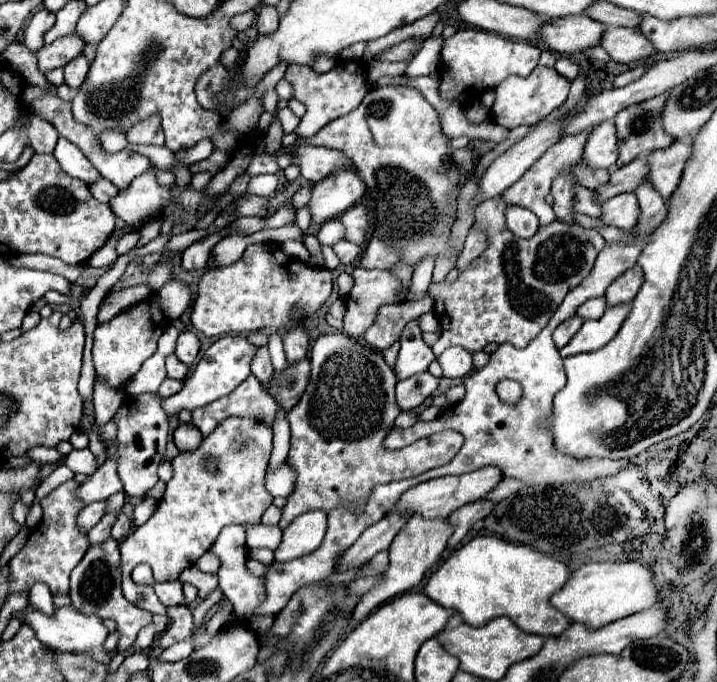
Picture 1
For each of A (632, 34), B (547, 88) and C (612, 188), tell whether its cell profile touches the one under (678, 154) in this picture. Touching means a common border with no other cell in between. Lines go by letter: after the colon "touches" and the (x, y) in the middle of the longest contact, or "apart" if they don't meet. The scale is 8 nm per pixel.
A: apart
B: apart
C: touches (648, 168)

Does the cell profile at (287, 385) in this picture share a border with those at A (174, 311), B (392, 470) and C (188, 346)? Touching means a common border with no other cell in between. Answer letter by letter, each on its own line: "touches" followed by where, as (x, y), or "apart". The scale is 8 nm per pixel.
A: apart
B: touches (307, 384)
C: apart

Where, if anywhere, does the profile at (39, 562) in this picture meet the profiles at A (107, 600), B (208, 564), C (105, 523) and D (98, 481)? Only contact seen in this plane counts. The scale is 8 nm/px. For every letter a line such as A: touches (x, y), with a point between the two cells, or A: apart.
A: touches (74, 568)
B: apart
C: touches (88, 537)
D: touches (77, 495)

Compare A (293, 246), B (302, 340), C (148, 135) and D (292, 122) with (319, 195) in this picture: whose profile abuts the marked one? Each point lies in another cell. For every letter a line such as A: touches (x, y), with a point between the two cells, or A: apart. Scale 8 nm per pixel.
A: apart
B: apart
C: apart
D: apart

